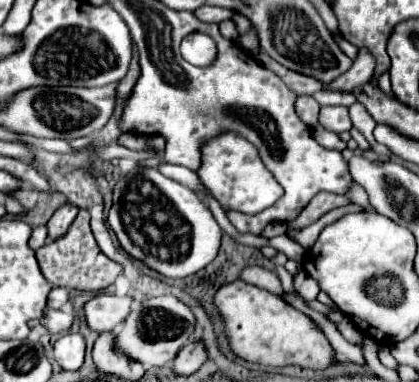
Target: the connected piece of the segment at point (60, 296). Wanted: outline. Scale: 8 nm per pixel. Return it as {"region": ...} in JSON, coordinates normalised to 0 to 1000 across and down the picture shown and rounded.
{"region":[[[129,751],[124,762],[119,762],[119,772],[115,772],[115,788],[110,788],[110,798],[119,804],[119,809],[143,809],[158,788],[167,783],[167,762],[162,757],[148,757],[148,751]]]}

